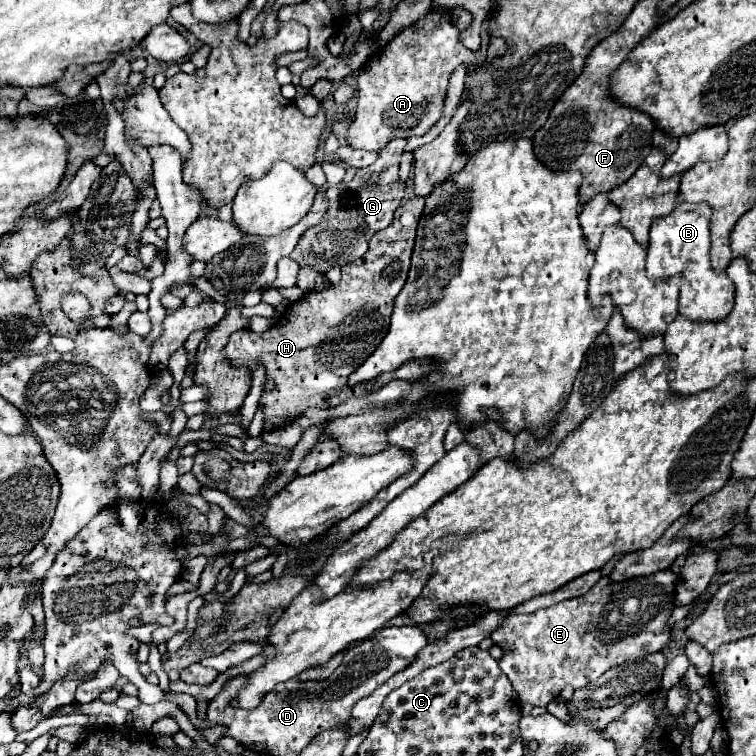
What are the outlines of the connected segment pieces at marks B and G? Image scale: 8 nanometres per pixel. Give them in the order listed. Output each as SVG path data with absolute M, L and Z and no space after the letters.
M677 205L671 215L653 223L651 249L647 249L649 279L683 275L685 285L679 297L679 313L691 321L723 321L735 303L733 281L725 273L715 273L709 261L709 217L709 205Z
M393 139L385 149L379 151L377 161L369 167L357 169L349 183L339 183L327 189L329 209L323 217L323 223L307 229L291 253L291 259L299 267L315 267L321 261L343 267L351 259L363 257L367 253L371 237L391 225L393 215L405 197L405 183L399 177L399 161L405 153L405 145L407 139Z

